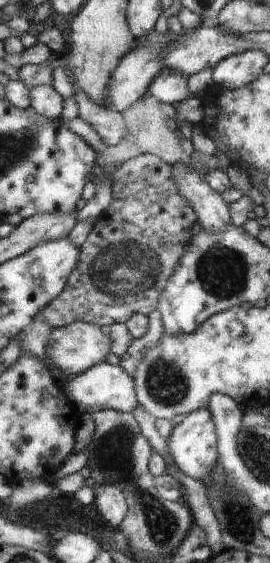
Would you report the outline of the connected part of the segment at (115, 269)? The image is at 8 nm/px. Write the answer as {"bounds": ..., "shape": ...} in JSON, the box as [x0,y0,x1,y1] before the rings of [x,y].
{"bounds":[37,153,197,329],"shape":[[[146,153],[119,165],[112,172],[109,208],[96,220],[84,244],[78,248],[77,266],[69,275],[65,288],[44,306],[37,318],[56,329],[75,321],[108,328],[113,323],[126,323],[135,313],[148,316],[157,308],[159,295],[186,253],[186,244],[193,236],[191,227],[197,220],[190,202],[179,192],[172,175],[172,165],[165,163],[161,157]]]}

